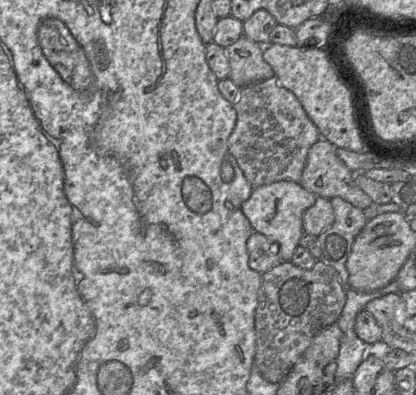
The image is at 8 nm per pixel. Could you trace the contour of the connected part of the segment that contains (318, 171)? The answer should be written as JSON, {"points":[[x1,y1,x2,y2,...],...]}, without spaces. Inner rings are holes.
{"points":[[319,138,309,149,305,167,300,179,300,185,316,196,331,199,340,197,353,206,364,210,373,201,355,183,355,174,363,172,351,171,337,156,337,147,324,138]]}

